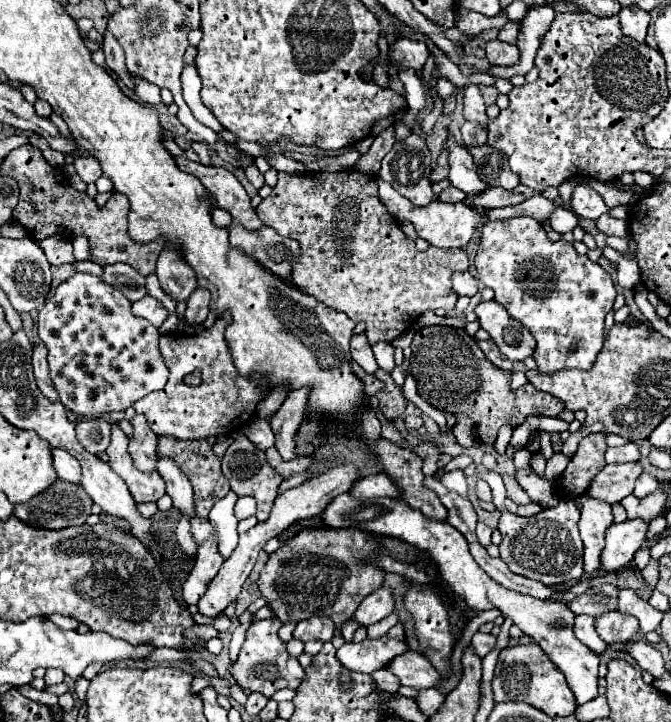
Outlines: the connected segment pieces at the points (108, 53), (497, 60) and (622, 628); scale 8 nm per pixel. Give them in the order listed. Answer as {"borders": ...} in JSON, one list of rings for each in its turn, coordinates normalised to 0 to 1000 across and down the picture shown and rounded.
{"borders":[[[[162,43],[156,46],[154,71],[156,71],[156,79],[159,79],[159,93],[168,96],[168,98],[177,104],[177,109],[186,115],[186,120],[198,126],[198,123],[201,123],[201,115],[198,115],[198,109],[195,109],[195,101],[192,101],[189,93],[186,93],[186,73],[183,73],[180,62],[174,60],[174,54],[171,54]]],[[[729,57],[723,73],[732,90],[768,90],[773,84],[770,62],[750,60],[750,57]]],[[[923,846],[893,852],[887,857],[887,871],[902,891],[928,891],[928,885],[952,885],[952,860]]]]}

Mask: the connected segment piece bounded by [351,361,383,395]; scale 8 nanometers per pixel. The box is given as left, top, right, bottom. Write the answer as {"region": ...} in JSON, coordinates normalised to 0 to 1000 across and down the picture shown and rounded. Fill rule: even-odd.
{"region":[[[523,500],[523,514],[535,522],[535,528],[544,533],[544,539],[541,539],[541,544],[544,547],[559,547],[562,542],[568,542],[571,539],[571,530],[559,522],[559,519],[550,519],[550,517],[544,517],[529,500]]]}

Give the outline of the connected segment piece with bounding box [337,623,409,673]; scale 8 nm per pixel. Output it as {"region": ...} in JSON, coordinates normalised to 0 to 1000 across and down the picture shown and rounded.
{"region":[[[592,863],[568,885],[544,885],[538,891],[514,891],[502,899],[502,913],[523,929],[556,932],[562,927],[580,924],[580,918],[610,902],[604,888],[601,863]]]}

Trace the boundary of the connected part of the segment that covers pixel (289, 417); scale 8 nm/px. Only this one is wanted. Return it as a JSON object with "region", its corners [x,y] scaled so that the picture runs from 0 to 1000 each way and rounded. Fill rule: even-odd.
{"region":[[[449,536],[449,539],[437,539],[428,553],[422,555],[422,561],[404,575],[401,586],[404,594],[413,605],[413,625],[419,627],[419,633],[425,639],[443,636],[437,619],[440,619],[440,597],[449,589],[455,569],[458,569],[458,558],[461,558],[461,544],[463,536]]]}

